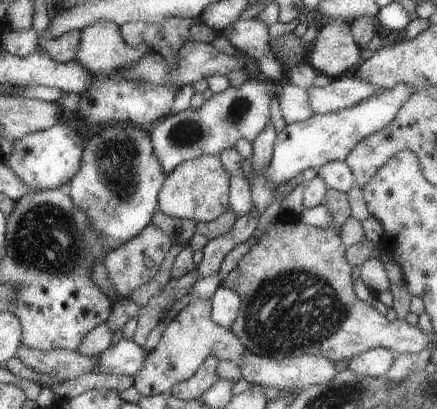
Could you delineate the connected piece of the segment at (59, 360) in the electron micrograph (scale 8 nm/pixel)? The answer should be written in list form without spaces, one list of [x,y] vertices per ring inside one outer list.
[[[22,345],[16,356],[26,366],[49,376],[57,376],[59,380],[81,378],[83,374],[95,373],[99,358],[81,355],[77,351],[52,349],[39,351]]]

